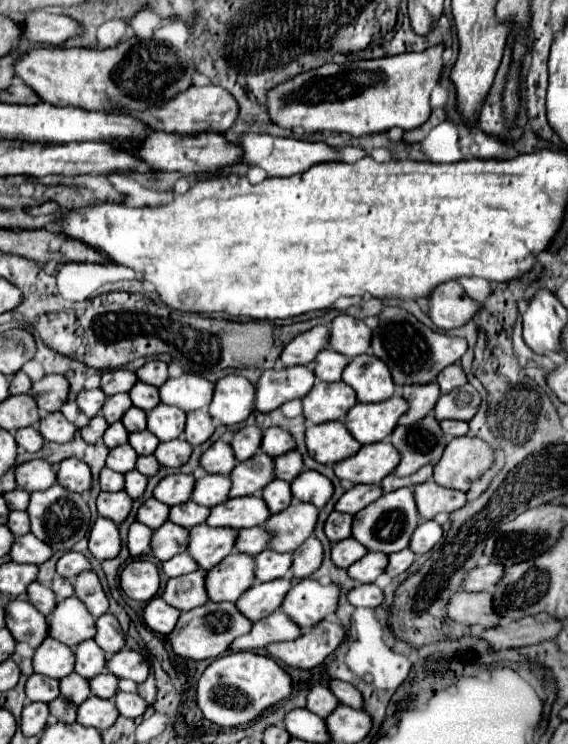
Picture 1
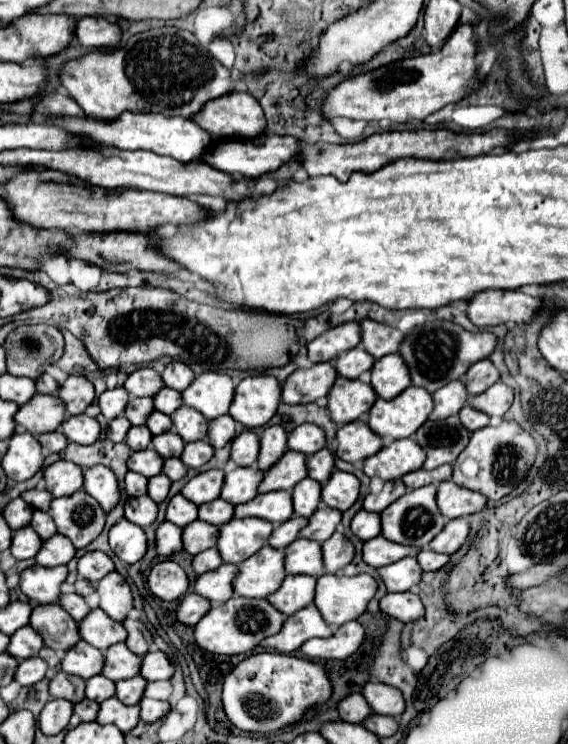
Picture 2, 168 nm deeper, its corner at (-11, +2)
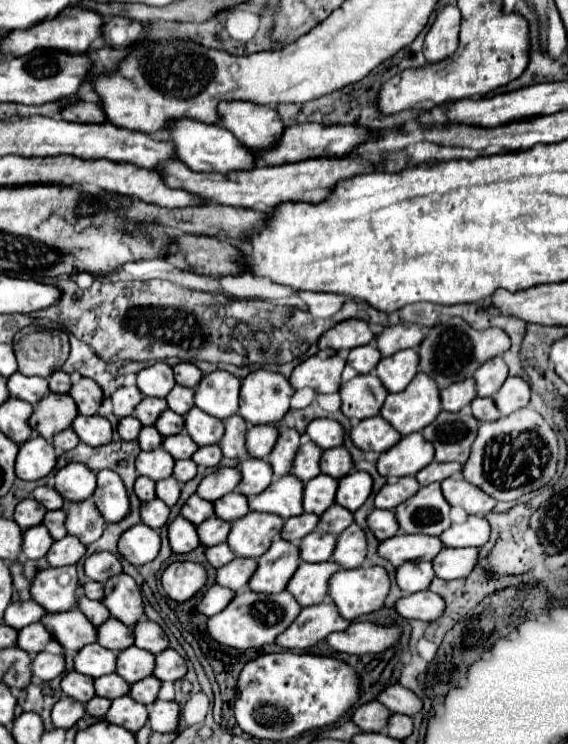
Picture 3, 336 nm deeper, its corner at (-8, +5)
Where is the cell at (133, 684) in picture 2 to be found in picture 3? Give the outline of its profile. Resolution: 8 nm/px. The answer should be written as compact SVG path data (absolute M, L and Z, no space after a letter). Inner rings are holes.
M148 676L148 678L144 678L144 680L136 682L136 684L132 684L130 696L148 706L148 704L152 704L152 702L158 698L160 686L162 686L162 682L160 682L156 676Z

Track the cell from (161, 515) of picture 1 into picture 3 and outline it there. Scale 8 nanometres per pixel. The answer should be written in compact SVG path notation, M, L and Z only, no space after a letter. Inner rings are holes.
M194 494L194 496L190 496L190 500L184 504L182 516L188 518L190 522L194 522L194 524L198 526L200 522L204 522L204 520L208 520L208 518L214 516L214 506L212 506L212 502L208 502L208 500L204 500L204 498L200 498L200 496Z

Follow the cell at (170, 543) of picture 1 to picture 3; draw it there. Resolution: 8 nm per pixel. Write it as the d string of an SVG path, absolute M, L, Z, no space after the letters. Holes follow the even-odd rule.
M216 516L210 518L208 522L202 522L198 526L198 536L200 536L202 546L216 546L220 542L226 542L230 528L232 528L232 522L226 522Z

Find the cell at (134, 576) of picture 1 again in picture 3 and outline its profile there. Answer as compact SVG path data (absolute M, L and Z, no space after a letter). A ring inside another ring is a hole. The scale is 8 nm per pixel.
M174 562L162 574L164 592L176 602L194 598L206 586L206 580L206 568L196 562Z

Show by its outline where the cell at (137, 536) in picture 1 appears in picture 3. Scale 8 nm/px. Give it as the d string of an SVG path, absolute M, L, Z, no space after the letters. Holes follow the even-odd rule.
M178 516L170 528L168 528L168 538L170 538L170 546L174 552L178 554L186 554L192 552L200 546L200 538L196 532L196 526L192 522L188 522L186 518Z

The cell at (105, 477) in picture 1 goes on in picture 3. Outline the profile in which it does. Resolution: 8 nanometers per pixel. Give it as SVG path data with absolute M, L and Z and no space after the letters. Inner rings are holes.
M140 476L140 478L136 480L134 492L138 494L138 498L140 498L142 502L150 502L152 498L156 498L156 482L152 482L150 478Z

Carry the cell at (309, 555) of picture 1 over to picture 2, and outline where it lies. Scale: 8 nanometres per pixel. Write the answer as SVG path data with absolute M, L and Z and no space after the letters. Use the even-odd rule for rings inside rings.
M335 531L331 539L321 543L321 551L323 551L325 573L335 573L337 569L351 563L355 547L351 545L349 539L345 539L345 535L341 531Z

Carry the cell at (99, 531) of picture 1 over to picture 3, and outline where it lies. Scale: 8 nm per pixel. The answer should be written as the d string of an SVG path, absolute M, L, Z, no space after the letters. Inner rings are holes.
M146 524L132 526L120 536L118 552L130 560L134 566L144 566L152 562L160 552L160 534Z

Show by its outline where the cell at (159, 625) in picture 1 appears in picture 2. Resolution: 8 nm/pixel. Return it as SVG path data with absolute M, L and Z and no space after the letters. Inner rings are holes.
M187 593L181 603L177 605L175 609L175 615L177 615L177 621L187 625L187 627L193 627L195 621L199 621L199 617L203 617L203 613L207 613L207 609L211 607L209 601L203 601L203 597L195 595L195 593Z

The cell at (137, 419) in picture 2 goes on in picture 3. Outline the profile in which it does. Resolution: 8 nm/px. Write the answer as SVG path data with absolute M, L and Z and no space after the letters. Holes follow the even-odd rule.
M144 398L144 400L140 402L140 406L136 406L136 414L134 414L134 416L140 418L140 422L142 422L144 426L154 426L156 418L158 418L164 410L168 410L166 398Z

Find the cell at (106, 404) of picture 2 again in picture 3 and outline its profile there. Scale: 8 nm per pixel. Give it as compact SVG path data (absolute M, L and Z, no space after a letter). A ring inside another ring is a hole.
M122 386L110 398L112 398L112 404L114 404L114 414L118 418L124 418L124 416L134 414L134 408L142 400L142 392L136 386Z

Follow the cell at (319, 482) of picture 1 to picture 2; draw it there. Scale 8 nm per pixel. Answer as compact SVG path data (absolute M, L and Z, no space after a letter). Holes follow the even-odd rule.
M335 471L321 485L321 501L337 511L347 511L359 495L359 479L351 473Z

